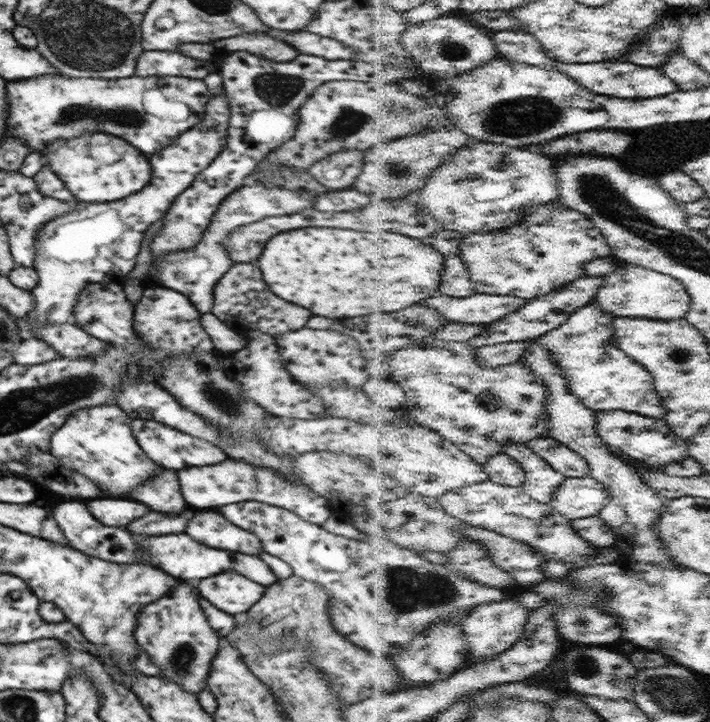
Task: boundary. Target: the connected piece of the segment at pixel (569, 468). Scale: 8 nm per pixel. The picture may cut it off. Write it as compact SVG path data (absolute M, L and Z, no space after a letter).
M554 436L531 440L529 446L567 477L584 478L591 475L591 464L587 457Z

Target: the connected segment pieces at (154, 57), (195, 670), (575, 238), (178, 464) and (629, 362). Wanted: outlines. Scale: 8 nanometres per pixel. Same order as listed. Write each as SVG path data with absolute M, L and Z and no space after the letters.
M226 50L215 52L214 58L198 60L178 52L144 52L138 57L136 76L186 76L203 80L211 72L219 72Z
M178 580L177 586L166 596L147 604L140 611L134 638L139 646L147 652L150 660L156 666L159 666L161 674L158 674L158 676L174 680L186 692L196 695L207 688L207 678L212 659L217 655L219 646L223 641L223 638L218 636L218 633L208 622L207 616L197 599L197 594L195 594L191 585L184 583L182 580Z
M546 203L532 209L524 224L516 224L516 228L490 234L468 234L462 240L462 259L468 265L479 293L518 296L526 298L527 301L559 291L568 284L574 284L576 280L588 276L588 264L611 255L611 242L596 226L592 217L562 203Z
M147 418L134 419L131 422L133 435L142 447L142 450L160 466L164 468L174 468L174 470L182 470L182 468L190 468L190 466L206 466L206 464L218 464L222 460L226 460L226 454L216 448L216 445L210 444L206 440L198 440L195 436L180 432L179 429L169 427L166 424L158 424L154 420Z
M596 298L584 308L580 308L559 329L541 336L538 339L539 343L546 344L547 348L551 349L552 355L556 357L556 361L560 361L560 367L564 369L564 373L568 377L571 391L582 398L584 404L590 408L595 411L637 412L641 415L667 420L667 405L664 402L664 397L656 388L654 375L644 364L636 361L623 348L620 348L620 343L615 337L616 318L610 312L606 312L599 303Z

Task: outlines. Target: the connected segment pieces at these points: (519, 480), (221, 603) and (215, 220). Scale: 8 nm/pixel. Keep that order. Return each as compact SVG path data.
M508 453L493 456L485 465L485 469L489 477L500 484L523 487L527 482L524 465Z
M222 572L200 580L198 590L216 608L241 617L261 599L265 587L236 572Z
M248 184L238 188L219 203L219 209L213 214L208 229L204 230L200 243L192 249L168 253L156 259L157 272L150 278L154 278L153 280L158 282L160 287L176 288L176 292L184 292L184 296L190 298L196 310L201 314L206 314L212 310L214 284L220 281L220 278L232 266L232 261L228 257L228 249L224 247L228 236L238 226L256 222L266 216L284 216L284 214L302 212L304 208L310 208L314 200L316 200L316 194L265 187L262 184Z

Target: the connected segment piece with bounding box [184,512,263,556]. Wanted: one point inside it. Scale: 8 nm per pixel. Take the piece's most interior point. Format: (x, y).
(209, 528)

